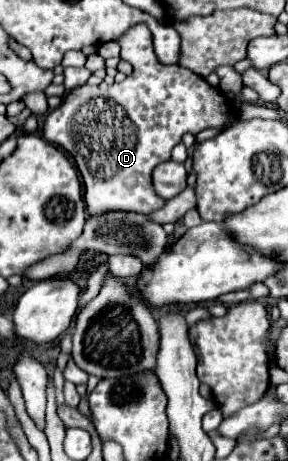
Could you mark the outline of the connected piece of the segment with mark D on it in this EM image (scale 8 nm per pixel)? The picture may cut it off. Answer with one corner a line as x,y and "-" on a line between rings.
145,23
129,27
115,41
121,48
121,58
133,65
133,75
129,75
127,81
113,85
83,85
73,89
69,95
63,97
61,107
47,115
43,127
43,137
53,145
63,147
75,159
75,165
85,183
85,205
89,217
99,217
111,211
147,215
153,209
159,209
165,201
153,191
151,171
159,163
171,159
171,149
181,143
181,137
185,133
197,135
209,127
223,131
235,121
233,103
217,87
209,85
203,77
181,65
163,65
161,61
157,61
153,53
151,33

